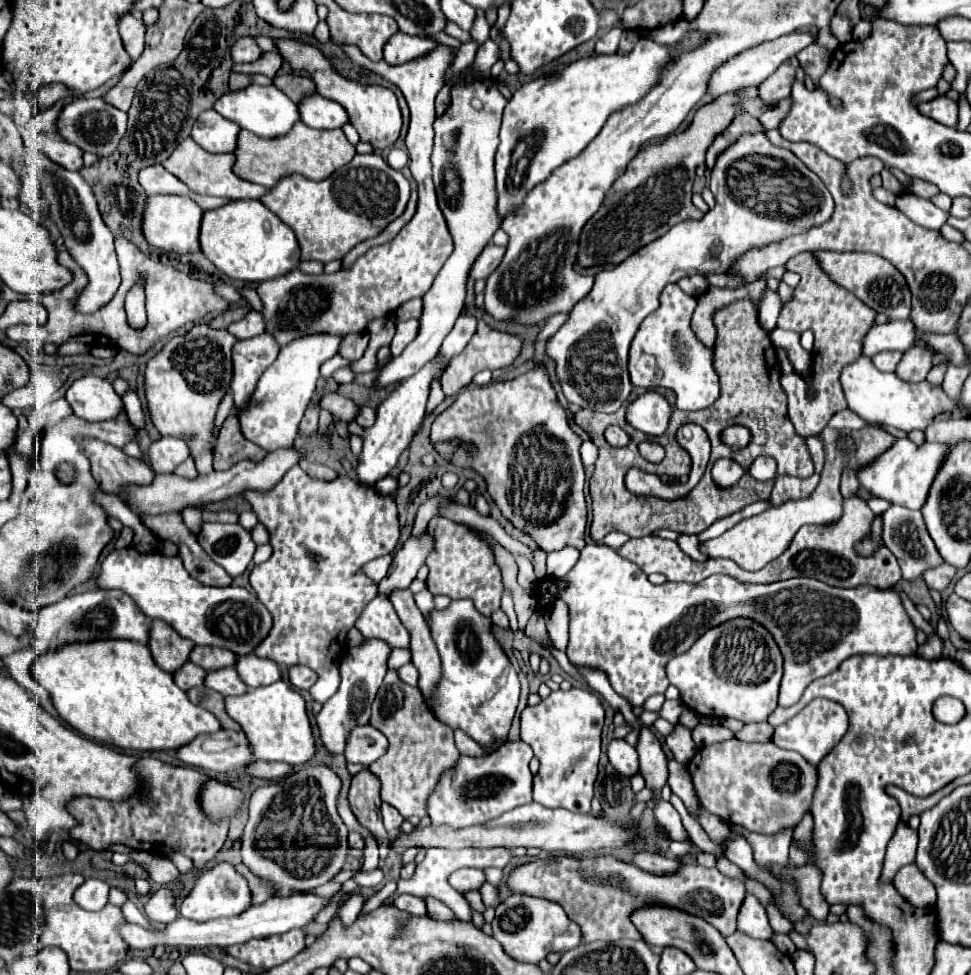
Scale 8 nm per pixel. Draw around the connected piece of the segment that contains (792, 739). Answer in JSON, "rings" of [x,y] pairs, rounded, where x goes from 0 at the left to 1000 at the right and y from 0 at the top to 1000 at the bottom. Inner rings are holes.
{"rings":[[[838,717],[820,735],[801,744],[797,748],[795,760],[805,768],[822,770],[828,778],[842,785],[844,776],[849,776],[849,772],[857,770],[857,764],[861,764],[861,760],[865,760],[865,756],[871,752],[871,748],[873,748],[873,733],[869,731],[867,723],[853,719],[853,717]]]}

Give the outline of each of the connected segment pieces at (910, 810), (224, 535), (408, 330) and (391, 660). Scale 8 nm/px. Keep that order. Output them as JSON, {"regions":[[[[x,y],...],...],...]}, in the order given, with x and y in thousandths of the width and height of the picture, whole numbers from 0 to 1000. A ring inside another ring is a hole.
{"regions":[[[[915,807],[915,813],[919,817],[923,817],[925,824],[927,824],[927,828],[929,828],[929,844],[935,844],[935,840],[939,836],[952,834],[954,830],[962,828],[970,819],[968,811],[964,815],[958,815],[958,817],[943,817],[943,815],[935,815],[933,811],[929,811],[925,807]]],[[[208,536],[204,557],[220,577],[237,588],[237,592],[245,592],[253,586],[264,563],[257,545],[245,536]]],[[[420,327],[420,329],[414,329],[408,333],[408,344],[402,352],[402,358],[404,358],[404,364],[410,364],[412,358],[416,358],[420,352],[424,352],[430,344],[430,327]]],[[[404,666],[404,668],[402,668],[402,674],[400,674],[400,684],[412,686],[412,682],[416,682],[416,680],[420,680],[420,678],[422,678],[422,668]]]]}

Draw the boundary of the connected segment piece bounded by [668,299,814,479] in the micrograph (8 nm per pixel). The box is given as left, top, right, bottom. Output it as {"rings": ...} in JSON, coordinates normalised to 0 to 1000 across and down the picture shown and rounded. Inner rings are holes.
{"rings":[[[762,307],[754,309],[752,313],[739,317],[735,321],[735,335],[737,335],[737,352],[735,352],[735,378],[742,387],[742,411],[737,409],[735,415],[721,419],[721,422],[696,422],[692,426],[692,432],[688,440],[698,440],[713,428],[713,434],[727,440],[731,454],[733,454],[733,467],[731,475],[735,475],[742,469],[750,469],[760,473],[764,479],[772,479],[777,469],[781,467],[793,467],[801,475],[801,487],[816,487],[816,489],[834,489],[838,485],[838,477],[834,471],[834,465],[828,456],[828,450],[820,446],[812,422],[809,422],[809,403],[803,397],[803,378],[797,362],[797,354],[793,350],[791,339],[783,333],[781,321],[774,307]],[[752,436],[766,436],[774,442],[774,452],[766,461],[750,458],[742,452],[742,444]]]}

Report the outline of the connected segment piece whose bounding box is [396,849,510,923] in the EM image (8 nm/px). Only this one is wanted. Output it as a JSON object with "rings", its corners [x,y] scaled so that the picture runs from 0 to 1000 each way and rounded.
{"rings":[[[443,871],[439,873],[439,879],[433,887],[428,887],[428,895],[422,904],[418,902],[412,902],[410,904],[410,912],[408,916],[414,918],[414,916],[422,916],[422,918],[430,918],[430,920],[437,920],[437,918],[445,918],[449,922],[453,922],[455,926],[459,926],[470,938],[474,945],[480,945],[480,947],[486,947],[486,930],[482,928],[482,924],[478,924],[478,918],[474,918],[472,914],[468,914],[461,906],[461,899],[463,895],[468,895],[470,891],[474,889],[490,889],[490,891],[501,891],[501,889],[513,889],[513,891],[519,891],[525,883],[525,873],[519,873],[519,871]]]}

